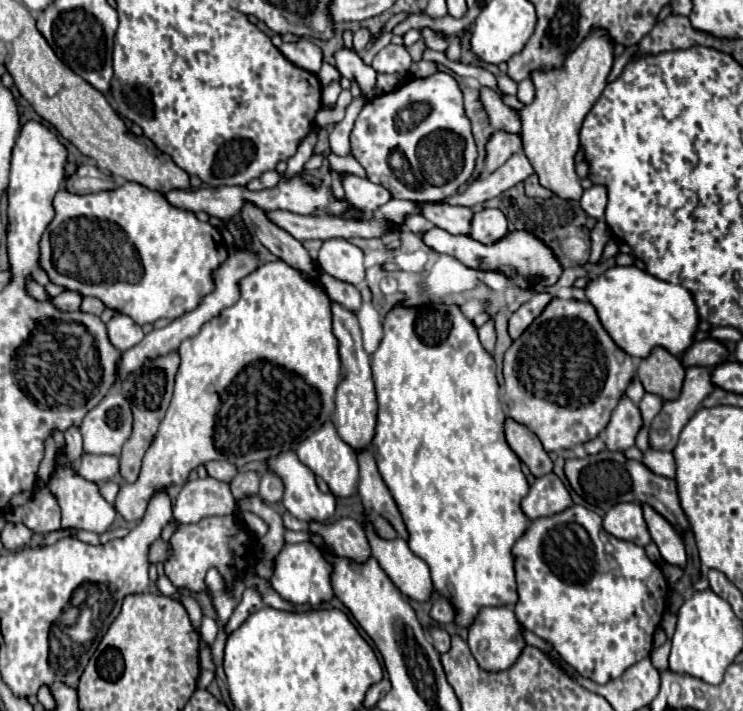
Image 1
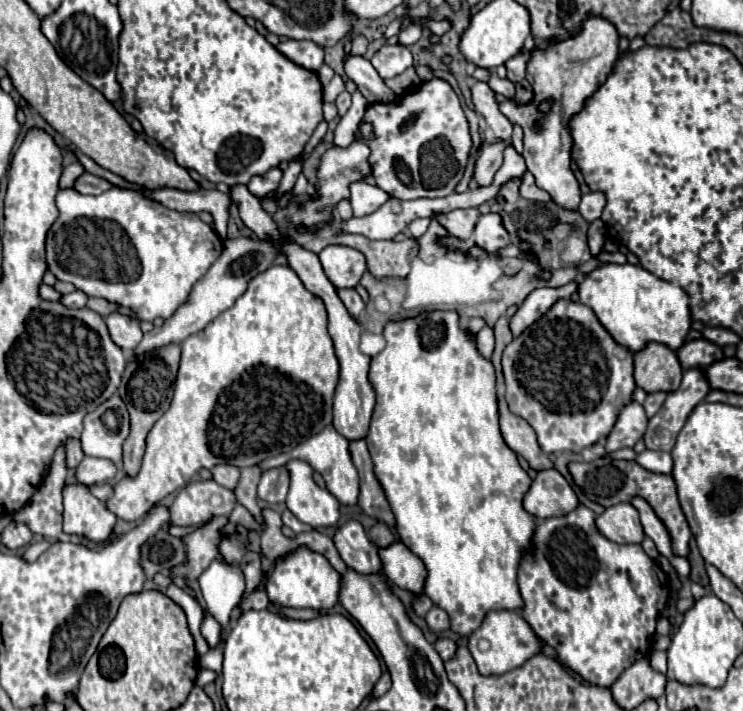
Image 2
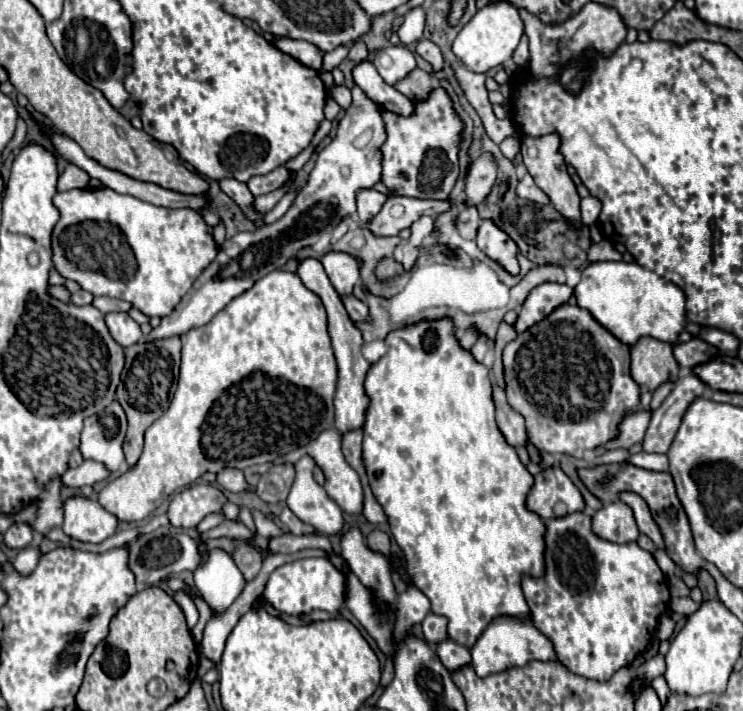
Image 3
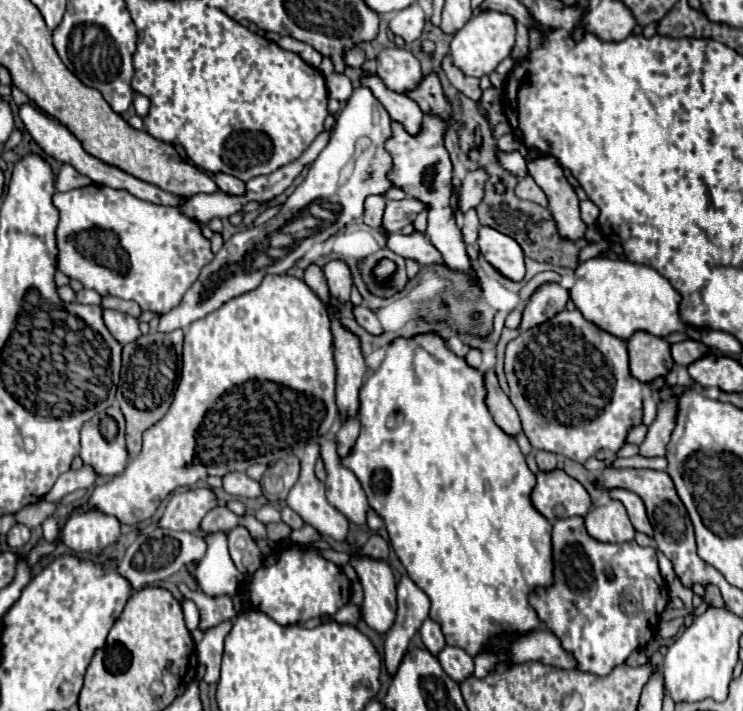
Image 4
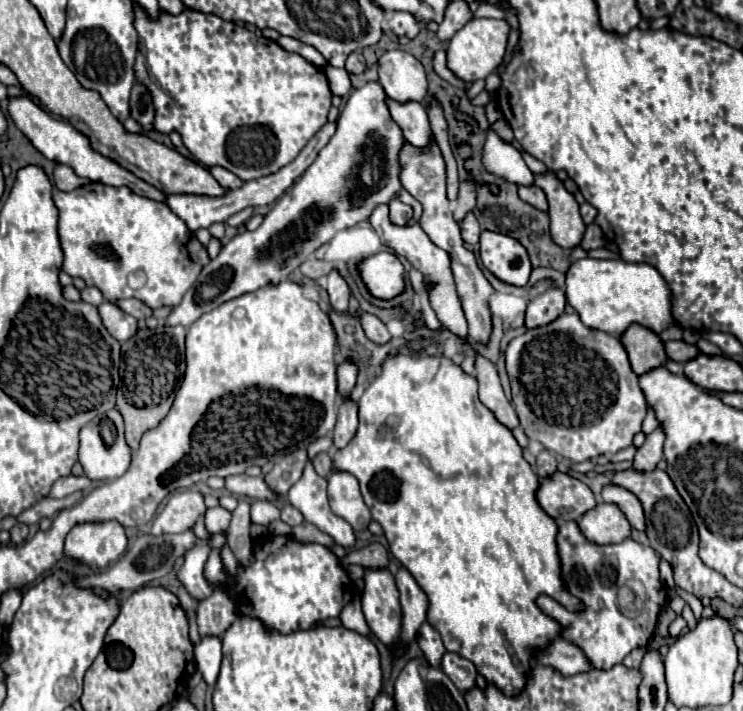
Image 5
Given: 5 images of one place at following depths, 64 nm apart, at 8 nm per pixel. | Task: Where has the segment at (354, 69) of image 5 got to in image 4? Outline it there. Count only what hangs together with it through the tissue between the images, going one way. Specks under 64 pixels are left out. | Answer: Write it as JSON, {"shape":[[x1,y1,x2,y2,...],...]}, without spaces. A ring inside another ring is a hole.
{"shape":[[360,46,350,48,350,50,346,52,346,64,348,64,348,66,360,68,360,66,364,64,364,60,366,60,366,54,364,54,364,50,362,50]]}

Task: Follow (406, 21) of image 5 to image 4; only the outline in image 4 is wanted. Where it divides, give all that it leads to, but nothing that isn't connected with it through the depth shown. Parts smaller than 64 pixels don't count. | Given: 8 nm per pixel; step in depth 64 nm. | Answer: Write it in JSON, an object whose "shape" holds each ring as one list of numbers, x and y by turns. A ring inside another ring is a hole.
{"shape":[[412,4,412,8,404,8,394,14,390,20,390,30,396,36,402,36,406,44,418,40,422,36,424,28,424,10,418,4]]}

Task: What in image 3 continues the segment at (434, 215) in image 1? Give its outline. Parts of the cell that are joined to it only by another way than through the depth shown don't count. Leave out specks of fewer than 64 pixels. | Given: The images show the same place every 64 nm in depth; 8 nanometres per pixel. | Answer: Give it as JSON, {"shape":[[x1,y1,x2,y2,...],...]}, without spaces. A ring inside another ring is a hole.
{"shape":[[474,206,460,210,458,216,454,218,454,226,458,228,462,238,474,240,476,232,478,232,478,226,480,226,480,214,478,214,478,210]]}

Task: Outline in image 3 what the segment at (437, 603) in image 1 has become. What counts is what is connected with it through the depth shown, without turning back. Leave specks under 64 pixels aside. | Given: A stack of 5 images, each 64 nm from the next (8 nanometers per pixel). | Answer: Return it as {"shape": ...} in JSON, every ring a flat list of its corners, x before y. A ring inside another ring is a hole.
{"shape":[[430,612,424,620,422,620,422,630,424,630,424,638,428,642,442,642,448,638,448,620,444,620,444,616,436,616,434,612]]}

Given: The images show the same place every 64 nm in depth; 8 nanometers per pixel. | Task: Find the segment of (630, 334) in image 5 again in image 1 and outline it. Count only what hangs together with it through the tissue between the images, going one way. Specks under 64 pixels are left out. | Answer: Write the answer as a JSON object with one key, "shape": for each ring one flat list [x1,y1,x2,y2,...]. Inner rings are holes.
{"shape":[[654,348,652,354,640,360,638,378,646,392,662,400,676,400,684,384,684,366,664,348]]}

